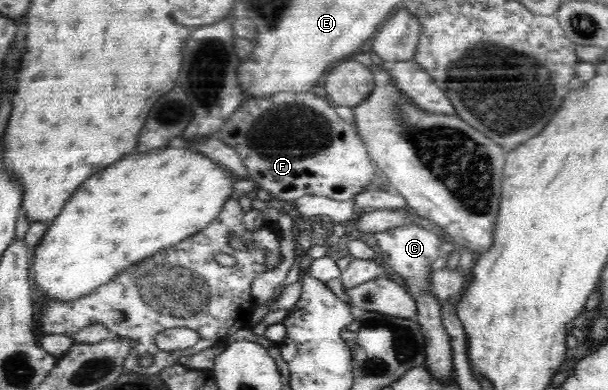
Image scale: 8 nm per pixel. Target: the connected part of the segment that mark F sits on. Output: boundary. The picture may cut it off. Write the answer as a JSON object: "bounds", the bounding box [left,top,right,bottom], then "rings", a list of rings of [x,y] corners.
{"bounds":[215,92,375,202],"rings":[[[275,92],[275,94],[271,94],[271,96],[245,99],[240,107],[223,122],[223,128],[219,128],[219,132],[215,134],[215,138],[231,146],[234,152],[237,152],[237,155],[243,159],[243,163],[245,163],[245,167],[247,167],[247,178],[258,188],[268,190],[271,196],[276,199],[297,200],[307,195],[319,195],[338,200],[339,202],[345,202],[345,200],[349,200],[349,198],[353,198],[353,196],[363,192],[365,188],[373,182],[373,178],[375,178],[375,164],[368,155],[367,148],[363,141],[361,141],[353,125],[354,123],[341,119],[337,113],[335,113],[334,107],[330,106],[327,101],[321,99],[318,95],[315,96],[315,94],[311,94],[311,92],[279,92],[279,94]]]}

